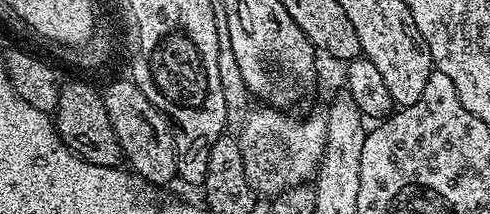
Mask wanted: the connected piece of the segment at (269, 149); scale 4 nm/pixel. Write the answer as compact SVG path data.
M281 108L262 109L266 110L254 110L247 116L236 137L240 156L244 156L244 176L251 190L259 195L275 196L293 186L309 183L315 177L326 147L326 116L319 112L307 118L293 118L293 113Z

